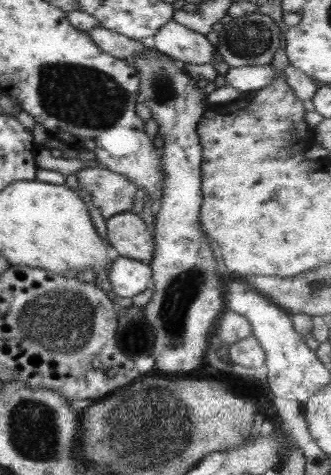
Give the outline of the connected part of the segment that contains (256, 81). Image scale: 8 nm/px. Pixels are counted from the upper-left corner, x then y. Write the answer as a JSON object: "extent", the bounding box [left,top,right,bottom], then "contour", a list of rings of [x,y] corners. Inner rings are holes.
{"extent":[224,65,276,92],"contour":[[[272,65],[268,66],[243,66],[229,67],[224,78],[225,86],[232,87],[240,92],[254,92],[270,85],[276,77]]]}

